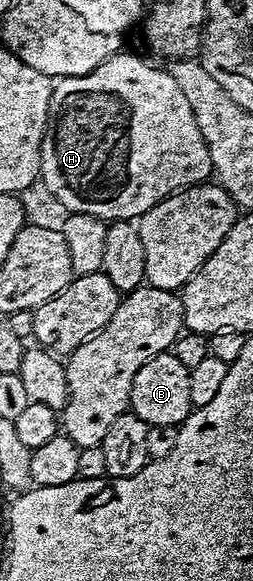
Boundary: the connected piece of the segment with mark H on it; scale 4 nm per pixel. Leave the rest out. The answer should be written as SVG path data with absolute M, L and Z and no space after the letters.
M121 51L108 61L103 61L94 71L77 77L62 77L53 84L50 111L48 112L48 129L44 132L44 142L40 144L40 175L51 194L64 203L69 213L85 213L100 217L109 223L113 221L132 221L139 219L150 207L159 201L164 201L174 193L187 189L190 185L207 182L213 176L212 160L208 154L206 143L200 134L198 123L195 122L194 112L186 101L182 88L173 79L167 68L159 69L140 57L135 57L129 51Z

